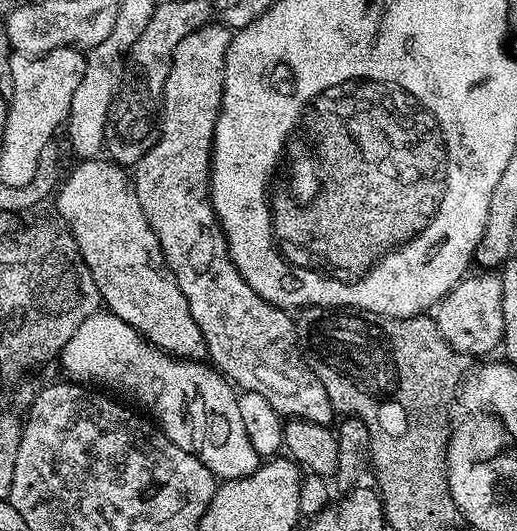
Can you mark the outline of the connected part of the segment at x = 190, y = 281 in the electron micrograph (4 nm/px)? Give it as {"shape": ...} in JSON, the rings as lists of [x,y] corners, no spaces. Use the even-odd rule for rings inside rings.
{"shape":[[[211,21],[209,26],[201,26],[196,28],[196,32],[188,32],[188,36],[184,36],[184,40],[176,44],[176,52],[172,56],[168,80],[162,93],[158,139],[132,167],[132,181],[136,196],[140,200],[140,208],[144,208],[144,216],[148,216],[148,224],[152,224],[160,240],[160,248],[164,252],[168,268],[172,268],[180,284],[180,292],[184,292],[184,300],[188,300],[192,320],[196,320],[204,336],[209,361],[239,391],[256,392],[264,396],[278,415],[287,419],[303,418],[309,422],[330,426],[335,421],[336,411],[328,400],[328,392],[324,392],[324,384],[320,384],[320,380],[316,380],[316,372],[308,368],[306,357],[298,344],[295,319],[279,306],[268,304],[268,300],[254,292],[248,280],[240,276],[236,264],[230,258],[222,224],[210,202],[210,158],[214,154],[216,120],[222,110],[226,53],[230,51],[231,37],[231,27]]]}

